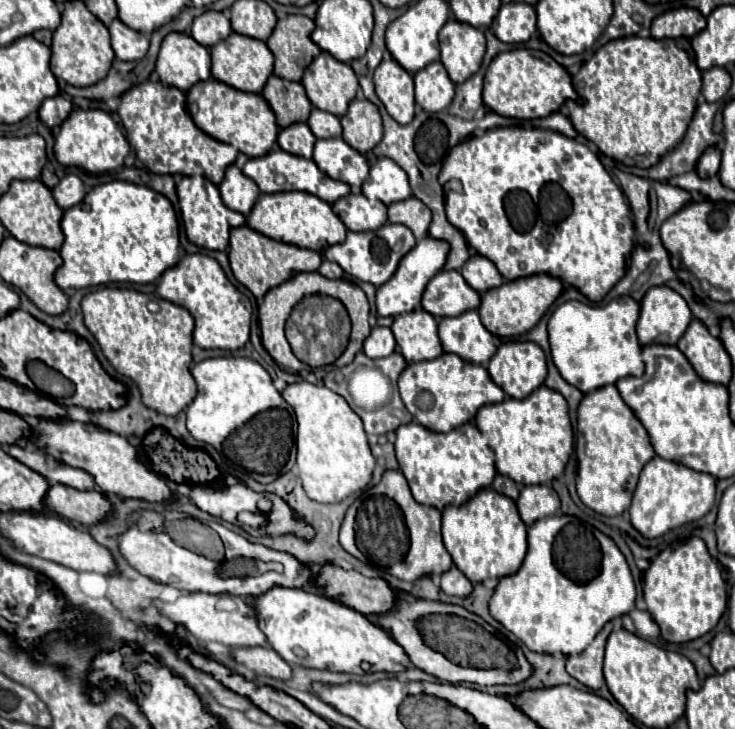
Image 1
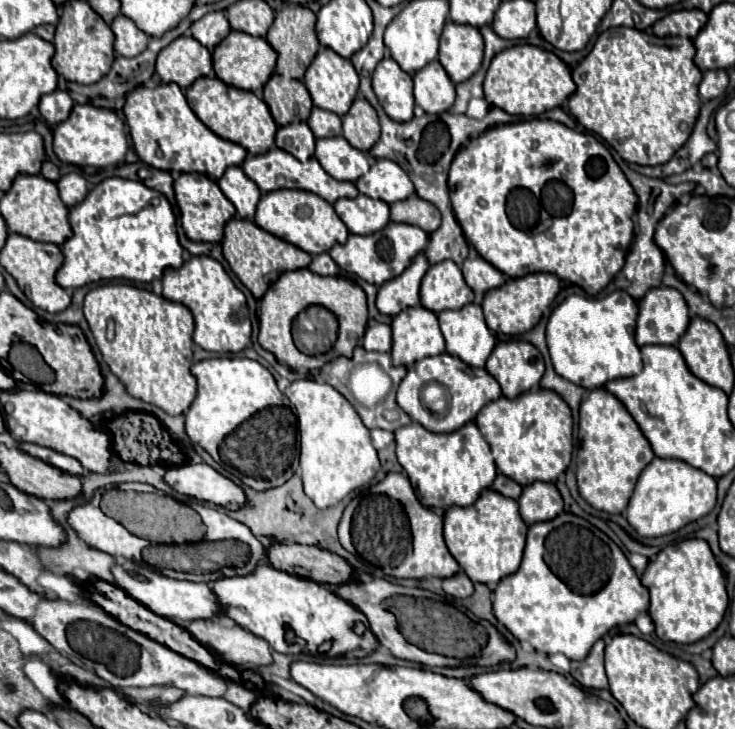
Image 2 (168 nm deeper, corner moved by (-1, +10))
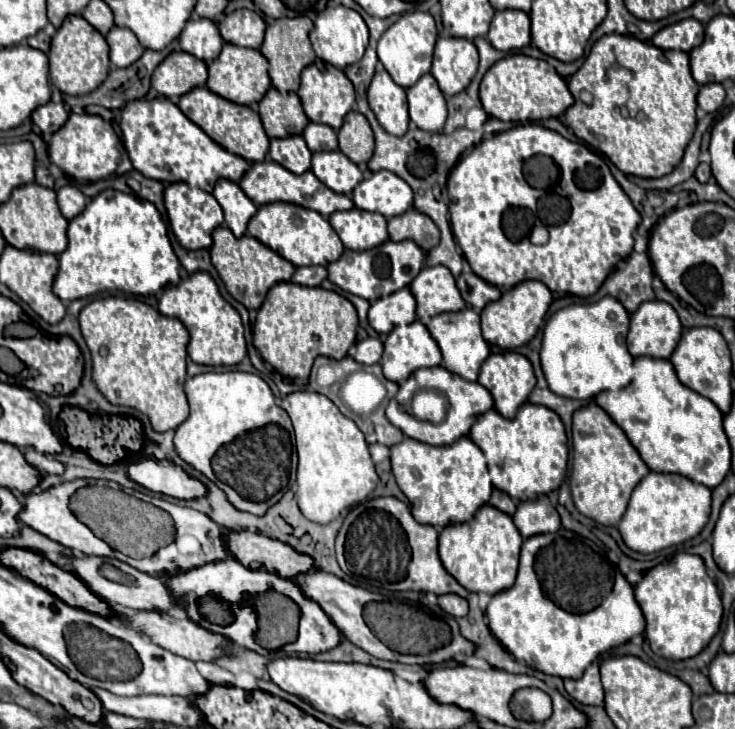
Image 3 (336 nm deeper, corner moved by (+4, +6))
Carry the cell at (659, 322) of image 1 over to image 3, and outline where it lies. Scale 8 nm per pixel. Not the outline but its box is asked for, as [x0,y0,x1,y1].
[627,299,681,359]

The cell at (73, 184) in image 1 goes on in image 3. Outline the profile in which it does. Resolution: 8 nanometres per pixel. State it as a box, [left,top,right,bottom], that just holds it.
[57,185,87,219]

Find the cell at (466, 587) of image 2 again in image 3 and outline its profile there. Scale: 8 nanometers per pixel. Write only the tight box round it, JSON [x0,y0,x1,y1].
[439,593,467,617]

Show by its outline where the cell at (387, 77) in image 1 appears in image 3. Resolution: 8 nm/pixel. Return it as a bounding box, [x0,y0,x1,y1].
[367,69,409,135]

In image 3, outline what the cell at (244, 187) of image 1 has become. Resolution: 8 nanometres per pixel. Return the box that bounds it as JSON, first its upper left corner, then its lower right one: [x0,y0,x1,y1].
[213,179,257,237]

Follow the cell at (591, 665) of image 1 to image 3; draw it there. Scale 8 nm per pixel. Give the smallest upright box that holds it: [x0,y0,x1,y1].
[563,661,603,705]

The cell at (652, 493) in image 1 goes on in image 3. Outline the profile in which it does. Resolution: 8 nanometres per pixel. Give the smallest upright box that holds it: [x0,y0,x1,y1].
[617,471,711,553]

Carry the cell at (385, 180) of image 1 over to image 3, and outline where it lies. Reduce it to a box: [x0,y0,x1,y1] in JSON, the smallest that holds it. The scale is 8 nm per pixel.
[351,169,413,219]

